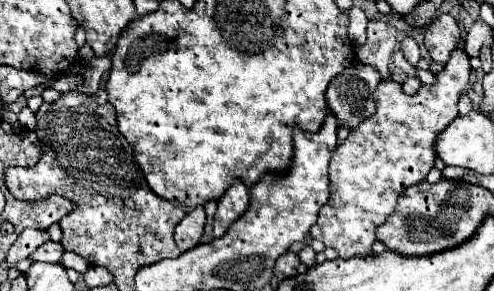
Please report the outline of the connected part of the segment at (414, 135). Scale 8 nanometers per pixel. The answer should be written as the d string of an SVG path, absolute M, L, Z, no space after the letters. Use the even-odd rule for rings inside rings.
M454 49L444 69L436 75L436 85L422 85L416 97L406 95L402 87L384 79L376 91L376 117L366 119L348 139L338 145L330 167L330 199L320 209L310 235L326 247L338 251L340 259L368 255L376 241L376 227L394 213L396 199L410 185L426 179L434 167L434 139L438 131L458 117L458 99L470 81L470 63L462 49Z

